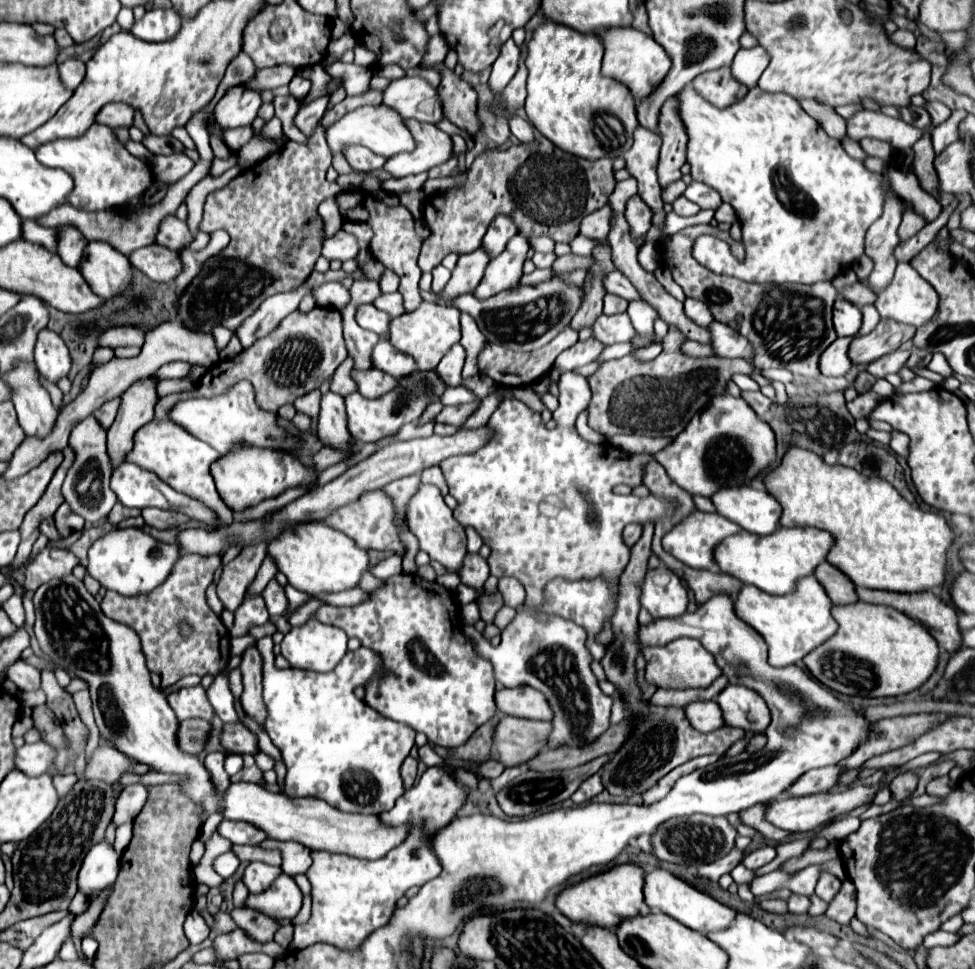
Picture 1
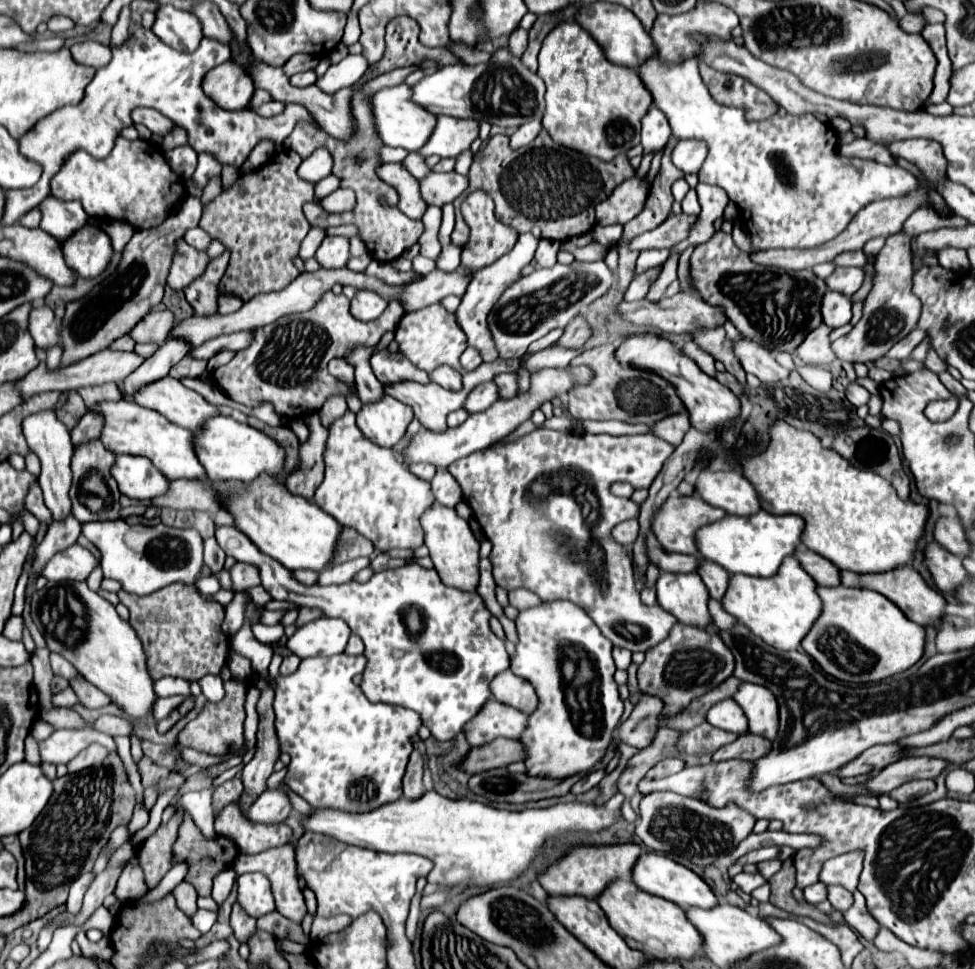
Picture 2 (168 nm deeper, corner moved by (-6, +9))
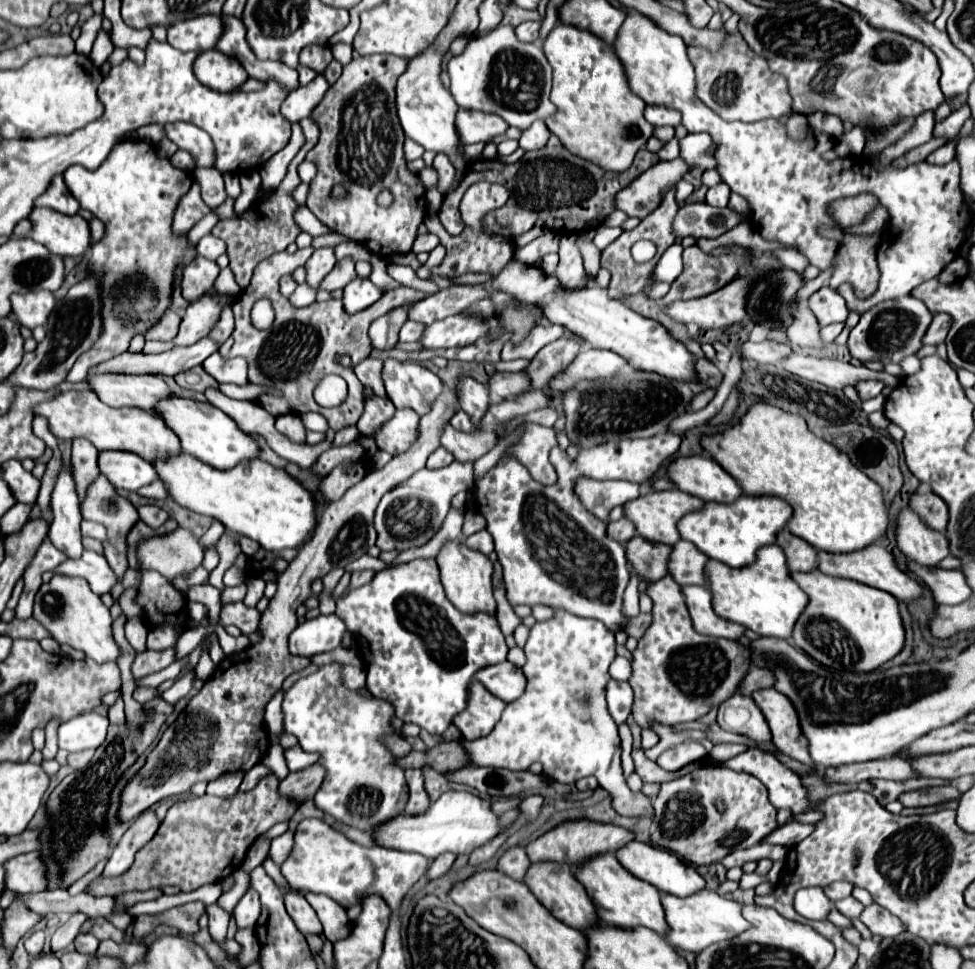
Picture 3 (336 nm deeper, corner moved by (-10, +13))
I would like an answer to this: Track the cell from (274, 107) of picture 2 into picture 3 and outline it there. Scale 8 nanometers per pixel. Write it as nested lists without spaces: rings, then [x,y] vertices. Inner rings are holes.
[[[316,75],[316,79],[312,83],[308,83],[306,87],[300,87],[296,91],[292,91],[284,101],[282,101],[282,115],[294,125],[300,119],[308,117],[310,111],[322,101],[324,93],[328,91],[330,83],[326,81],[324,75]]]

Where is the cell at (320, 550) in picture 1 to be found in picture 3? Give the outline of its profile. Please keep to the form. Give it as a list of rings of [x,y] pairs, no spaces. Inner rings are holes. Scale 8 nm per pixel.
[[[178,455],[172,459],[158,459],[154,467],[176,503],[218,519],[228,531],[250,537],[266,551],[302,549],[316,531],[320,507],[314,501],[314,493],[284,469],[262,459],[240,463],[232,471],[218,471],[192,455]]]

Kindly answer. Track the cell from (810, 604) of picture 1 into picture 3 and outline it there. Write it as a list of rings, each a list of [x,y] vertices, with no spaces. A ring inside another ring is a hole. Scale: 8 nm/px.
[[[762,547],[758,551],[758,561],[742,569],[726,567],[724,563],[712,561],[710,565],[706,565],[706,571],[710,579],[710,591],[714,597],[712,605],[720,617],[740,623],[762,637],[792,637],[794,623],[800,619],[802,609],[806,609],[808,595],[798,587],[798,583],[794,583],[782,547]]]

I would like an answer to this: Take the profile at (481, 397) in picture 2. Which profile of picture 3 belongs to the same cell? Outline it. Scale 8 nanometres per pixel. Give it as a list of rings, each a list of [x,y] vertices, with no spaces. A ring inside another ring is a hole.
[[[494,373],[486,387],[492,399],[508,399],[512,395],[524,393],[530,387],[530,381],[522,373]]]

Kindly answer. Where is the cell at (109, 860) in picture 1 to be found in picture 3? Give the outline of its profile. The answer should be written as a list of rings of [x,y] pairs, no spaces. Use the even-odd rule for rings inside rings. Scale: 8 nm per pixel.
[[[72,913],[72,917],[70,917],[64,925],[60,925],[60,927],[56,929],[56,933],[52,935],[52,949],[60,953],[64,947],[72,945],[74,937],[78,935],[80,925],[82,925],[86,919],[88,919],[88,917],[86,917],[84,913]]]

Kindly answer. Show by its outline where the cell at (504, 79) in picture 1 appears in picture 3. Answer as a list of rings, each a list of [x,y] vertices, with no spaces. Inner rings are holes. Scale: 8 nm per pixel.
[[[526,21],[526,23],[520,23],[516,27],[516,37],[520,41],[536,41],[538,39],[538,29],[540,29],[540,21]]]

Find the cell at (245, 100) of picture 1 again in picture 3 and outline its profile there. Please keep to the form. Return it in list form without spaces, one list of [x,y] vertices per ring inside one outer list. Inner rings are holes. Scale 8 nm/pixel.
[[[216,49],[204,51],[194,61],[194,73],[202,85],[220,93],[230,93],[248,79],[246,69],[234,57],[228,57]]]

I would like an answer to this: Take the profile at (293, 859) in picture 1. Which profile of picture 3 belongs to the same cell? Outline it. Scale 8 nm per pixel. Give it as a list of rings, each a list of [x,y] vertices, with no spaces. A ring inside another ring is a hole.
[[[306,893],[304,897],[312,905],[312,909],[318,913],[326,939],[336,943],[350,933],[350,921],[346,917],[346,909],[334,903],[334,899],[326,895],[314,895],[314,893]]]

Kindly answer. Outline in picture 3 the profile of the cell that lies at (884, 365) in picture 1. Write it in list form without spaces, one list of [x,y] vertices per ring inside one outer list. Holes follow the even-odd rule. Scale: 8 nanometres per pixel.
[[[946,313],[934,315],[934,319],[932,319],[932,323],[930,323],[930,327],[928,327],[928,331],[926,331],[922,343],[924,343],[924,345],[942,343],[944,337],[946,337],[946,333],[948,333],[948,329],[950,329],[950,325],[952,325],[950,315],[946,315]]]

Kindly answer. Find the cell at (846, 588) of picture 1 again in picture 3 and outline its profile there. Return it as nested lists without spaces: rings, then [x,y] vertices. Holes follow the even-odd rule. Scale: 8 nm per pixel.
[[[784,529],[778,535],[776,543],[784,549],[790,571],[810,573],[810,571],[818,569],[818,551],[814,547],[810,547],[810,543],[806,543],[804,539],[792,535],[788,529]]]

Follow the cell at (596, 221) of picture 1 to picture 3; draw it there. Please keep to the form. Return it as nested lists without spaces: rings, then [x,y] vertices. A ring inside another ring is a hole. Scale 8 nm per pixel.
[[[680,157],[672,161],[660,161],[642,175],[638,175],[628,187],[624,187],[616,195],[614,205],[628,217],[644,219],[658,207],[666,191],[676,185],[688,171],[690,167]]]

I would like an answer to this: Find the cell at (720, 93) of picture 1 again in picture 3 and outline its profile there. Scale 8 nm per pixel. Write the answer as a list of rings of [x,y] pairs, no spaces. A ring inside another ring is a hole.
[[[728,35],[726,47],[718,53],[710,53],[700,47],[690,47],[690,59],[696,69],[696,95],[712,111],[726,121],[754,123],[768,117],[782,117],[792,111],[792,97],[788,83],[782,75],[768,69],[766,59],[758,57],[742,39],[742,35]]]

